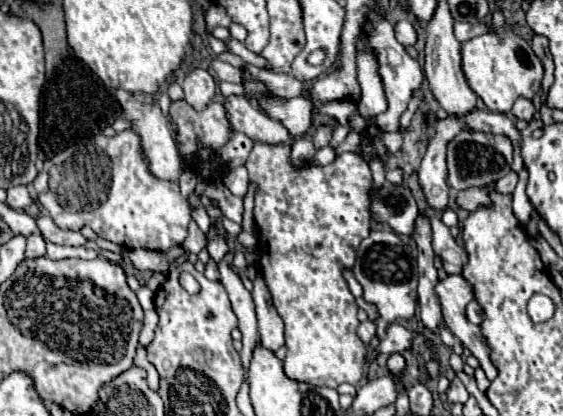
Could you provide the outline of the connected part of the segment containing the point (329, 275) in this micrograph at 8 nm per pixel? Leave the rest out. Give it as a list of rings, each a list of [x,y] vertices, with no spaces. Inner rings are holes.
[[[258,144],[248,156],[246,168],[250,182],[256,184],[254,194],[254,220],[260,234],[260,270],[270,288],[274,308],[286,324],[286,348],[284,372],[298,382],[310,382],[314,386],[338,388],[342,382],[358,384],[362,378],[366,344],[358,338],[358,306],[348,290],[342,272],[354,266],[358,244],[370,234],[370,188],[372,174],[364,158],[356,152],[342,152],[332,164],[316,166],[312,162],[296,166],[292,162],[290,144]]]

